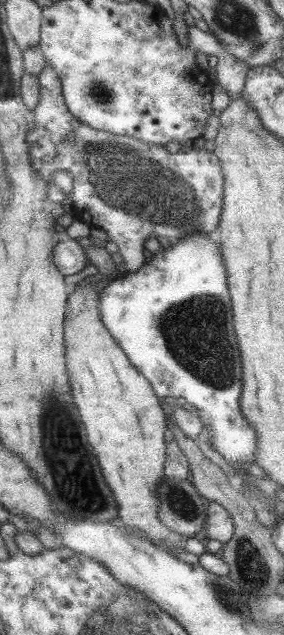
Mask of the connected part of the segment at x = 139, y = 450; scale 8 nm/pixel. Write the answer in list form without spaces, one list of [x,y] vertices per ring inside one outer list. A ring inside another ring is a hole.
[[[93,282],[73,288],[68,295],[68,311],[66,312],[65,348],[67,357],[67,372],[71,381],[77,411],[84,422],[85,431],[88,433],[88,443],[99,461],[101,473],[113,498],[117,502],[116,521],[123,522],[129,528],[137,528],[143,532],[144,539],[161,547],[167,548],[171,556],[185,563],[198,563],[198,556],[188,553],[183,549],[184,537],[167,529],[159,517],[159,495],[157,495],[157,482],[161,480],[166,457],[166,443],[163,432],[166,429],[166,415],[163,414],[160,398],[155,395],[151,385],[136,371],[129,358],[125,356],[120,345],[113,340],[112,335],[102,323],[100,316],[99,290],[101,285]]]

